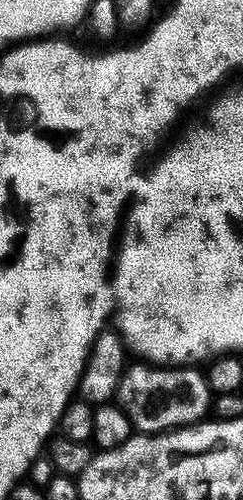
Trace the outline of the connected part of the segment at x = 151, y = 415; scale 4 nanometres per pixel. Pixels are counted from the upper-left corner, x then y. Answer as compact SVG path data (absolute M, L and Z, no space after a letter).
M134 361L119 381L116 403L130 418L133 430L156 435L203 422L212 411L212 390L207 376L194 365L151 365Z

